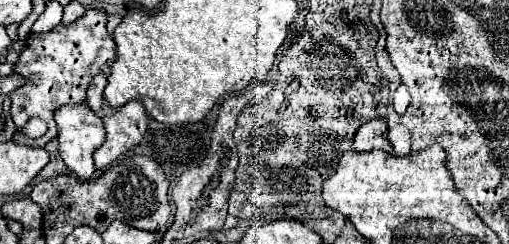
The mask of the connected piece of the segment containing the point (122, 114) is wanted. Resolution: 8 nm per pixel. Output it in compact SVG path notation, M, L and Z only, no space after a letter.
M138 100L128 102L102 120L106 124L106 142L94 152L96 168L108 168L114 160L138 146L150 124L150 116Z

